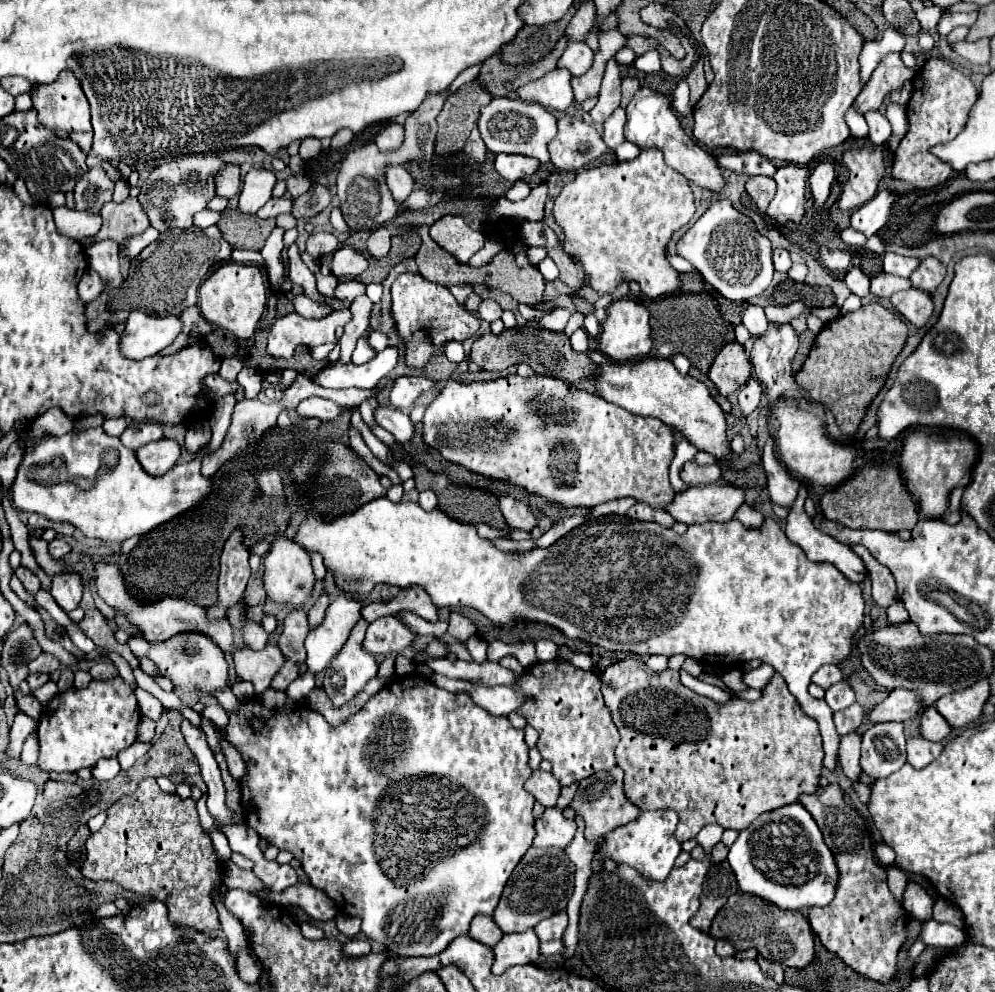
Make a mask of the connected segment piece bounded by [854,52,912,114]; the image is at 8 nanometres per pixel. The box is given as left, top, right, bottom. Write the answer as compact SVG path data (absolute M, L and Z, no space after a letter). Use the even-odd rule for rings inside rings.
M888 54L880 66L872 72L870 80L864 84L862 92L858 94L854 108L860 114L866 114L868 110L878 110L880 104L884 102L884 98L894 92L900 90L904 86L906 80L912 78L912 72L904 66L904 62L900 60L900 54Z

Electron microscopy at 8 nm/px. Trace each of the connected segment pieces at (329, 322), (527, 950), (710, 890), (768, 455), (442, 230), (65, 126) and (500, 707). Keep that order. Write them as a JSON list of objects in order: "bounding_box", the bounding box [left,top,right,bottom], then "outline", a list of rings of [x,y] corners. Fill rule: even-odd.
[{"bounding_box":[268,310,352,358],"outline":[[[350,310],[332,312],[320,320],[306,320],[298,312],[278,318],[268,330],[268,352],[278,358],[290,358],[298,344],[318,346],[336,344],[336,326],[346,326],[352,318]]]},{"bounding_box":[492,930,542,974],"outline":[[[532,930],[520,934],[504,934],[504,938],[492,950],[496,954],[492,964],[494,974],[502,974],[508,966],[534,964],[542,958],[540,940]]]},{"bounding_box":[690,860,738,932],"outline":[[[726,860],[720,864],[712,864],[704,880],[702,906],[698,914],[690,920],[690,924],[702,932],[708,932],[716,912],[726,904],[728,896],[736,892],[738,892],[738,882],[736,882],[734,870],[730,870],[730,864]]]},{"bounding_box":[762,436,800,508],"outline":[[[772,436],[766,440],[764,450],[762,450],[762,466],[764,466],[766,480],[768,480],[766,488],[768,488],[770,500],[774,504],[792,508],[800,482],[796,478],[792,478],[790,472],[786,470],[786,466],[780,462],[780,458],[776,454],[776,442]]]},{"bounding_box":[430,216,486,262],"outline":[[[442,216],[430,226],[430,236],[458,262],[468,262],[486,242],[486,236],[472,230],[460,216]]]},{"bounding_box":[32,70,92,134],"outline":[[[64,70],[56,82],[52,84],[40,84],[34,86],[32,92],[32,102],[34,102],[34,110],[38,112],[38,122],[52,130],[54,134],[72,134],[72,132],[92,132],[90,126],[90,108],[88,108],[88,100],[82,92],[82,86],[78,82],[78,78],[70,72]]]},{"bounding_box":[430,674,522,716],"outline":[[[432,674],[430,680],[438,688],[444,688],[452,694],[456,694],[456,692],[468,694],[474,704],[478,704],[480,708],[488,710],[494,716],[508,716],[508,712],[516,710],[522,704],[522,696],[514,694],[514,690],[510,690],[510,688],[480,688],[480,686],[470,684],[470,682],[450,680],[450,678],[440,676],[440,674]]]}]

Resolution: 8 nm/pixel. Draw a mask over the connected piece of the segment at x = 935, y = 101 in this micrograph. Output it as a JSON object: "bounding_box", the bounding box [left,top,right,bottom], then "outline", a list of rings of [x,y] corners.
{"bounding_box":[892,58,978,190],"outline":[[[928,58],[922,70],[914,76],[914,94],[908,102],[908,134],[902,138],[894,156],[892,176],[912,184],[916,190],[930,190],[946,182],[952,174],[952,166],[930,154],[930,148],[954,140],[968,122],[968,112],[978,98],[978,92],[968,74],[950,66],[946,60]]]}

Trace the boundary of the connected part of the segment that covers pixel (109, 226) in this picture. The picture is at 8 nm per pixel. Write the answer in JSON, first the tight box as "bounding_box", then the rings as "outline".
{"bounding_box":[88,198,150,246],"outline":[[[126,198],[124,202],[108,202],[102,212],[102,228],[96,236],[90,238],[88,246],[102,242],[102,240],[114,240],[122,246],[126,238],[142,234],[150,222],[146,218],[146,212],[142,210],[140,202],[136,198]]]}

